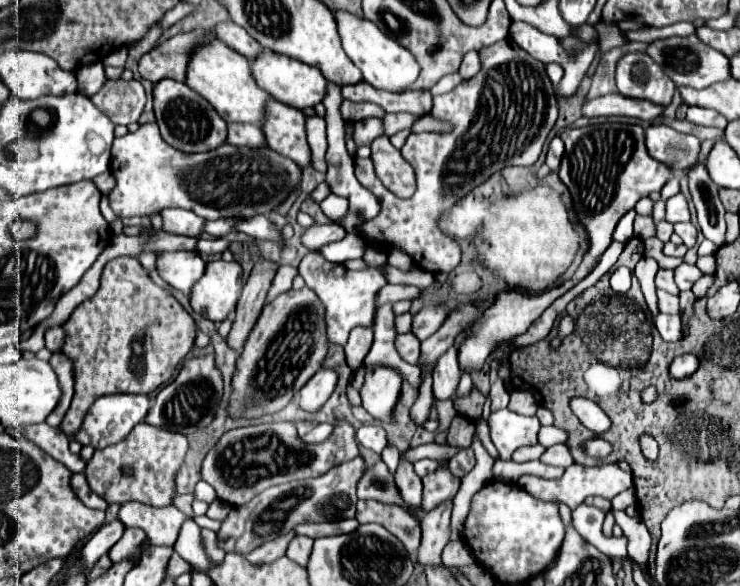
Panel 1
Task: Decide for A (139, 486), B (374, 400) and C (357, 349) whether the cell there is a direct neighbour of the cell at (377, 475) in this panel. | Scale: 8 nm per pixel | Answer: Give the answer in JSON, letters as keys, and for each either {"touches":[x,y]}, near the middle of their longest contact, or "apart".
{"A":"apart","B":"apart","C":"apart"}

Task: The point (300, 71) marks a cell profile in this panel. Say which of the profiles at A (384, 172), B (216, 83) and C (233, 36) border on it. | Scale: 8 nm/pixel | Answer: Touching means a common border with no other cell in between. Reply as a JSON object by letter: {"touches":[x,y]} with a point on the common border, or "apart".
{"A":"apart","B":{"touches":[257,84]},"C":{"touches":[257,56]}}

